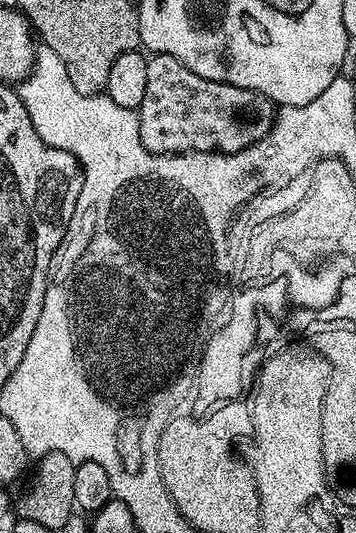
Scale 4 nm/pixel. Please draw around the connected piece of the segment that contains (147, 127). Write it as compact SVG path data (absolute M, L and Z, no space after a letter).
M152 54L146 64L146 96L139 108L140 139L151 154L237 154L262 140L271 131L277 107L266 97L246 88L206 80L174 56Z

